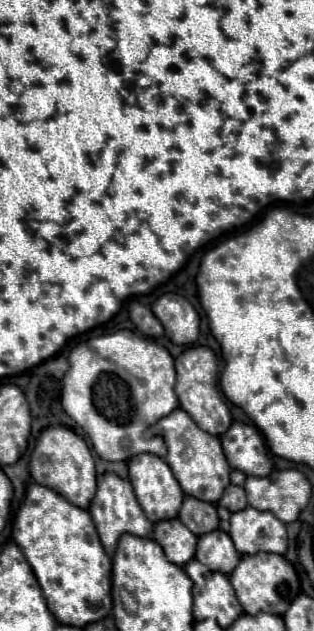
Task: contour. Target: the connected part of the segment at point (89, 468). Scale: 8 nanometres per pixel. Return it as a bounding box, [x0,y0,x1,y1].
[30,425,96,509]

